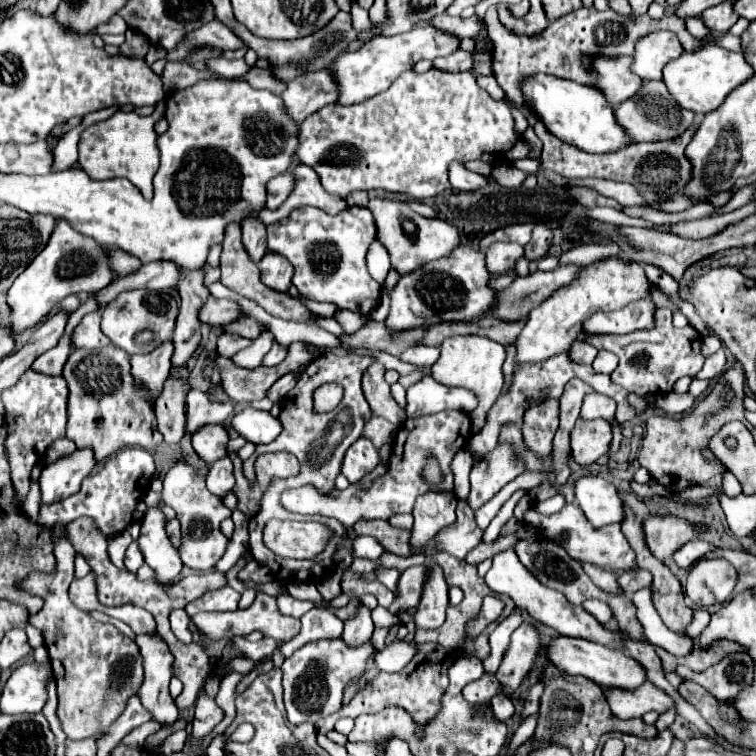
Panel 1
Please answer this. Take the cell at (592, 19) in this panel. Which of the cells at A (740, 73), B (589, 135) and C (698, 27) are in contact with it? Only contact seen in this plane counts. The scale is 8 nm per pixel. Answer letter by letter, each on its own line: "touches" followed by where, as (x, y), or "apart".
A: touches (696, 50)
B: touches (553, 76)
C: touches (691, 33)

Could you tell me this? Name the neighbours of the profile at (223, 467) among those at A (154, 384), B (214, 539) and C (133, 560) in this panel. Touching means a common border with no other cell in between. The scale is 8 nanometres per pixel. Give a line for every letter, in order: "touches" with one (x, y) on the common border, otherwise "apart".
A: apart
B: touches (209, 490)
C: apart

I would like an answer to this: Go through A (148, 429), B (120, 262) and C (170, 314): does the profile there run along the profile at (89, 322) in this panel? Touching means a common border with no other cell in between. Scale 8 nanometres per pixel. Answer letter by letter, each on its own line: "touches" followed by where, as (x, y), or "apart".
A: touches (92, 348)
B: apart
C: touches (101, 331)

